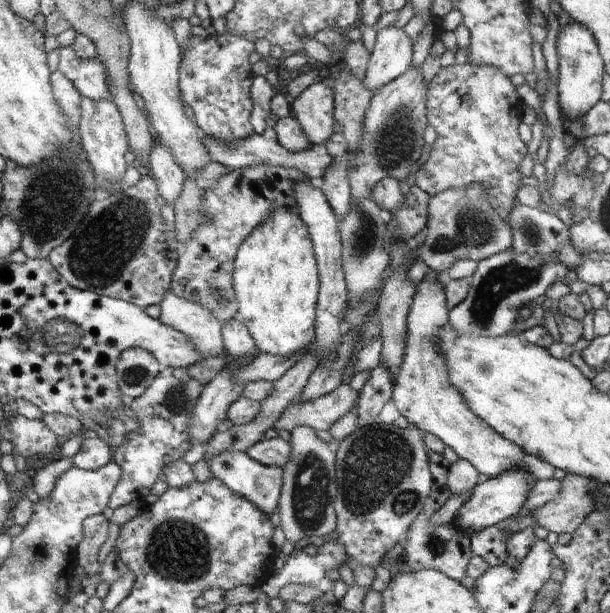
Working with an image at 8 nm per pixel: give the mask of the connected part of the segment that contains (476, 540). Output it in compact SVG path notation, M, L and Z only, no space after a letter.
M488 526L480 532L466 534L469 540L470 550L474 556L482 558L488 566L498 566L506 560L505 537L502 531L495 526Z

